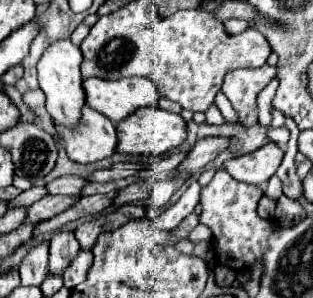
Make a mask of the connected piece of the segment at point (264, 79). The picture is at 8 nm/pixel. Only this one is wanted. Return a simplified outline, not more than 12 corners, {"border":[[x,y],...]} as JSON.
{"border":[[276,65],[236,69],[222,93],[240,123],[258,123],[256,97],[278,75]]}

